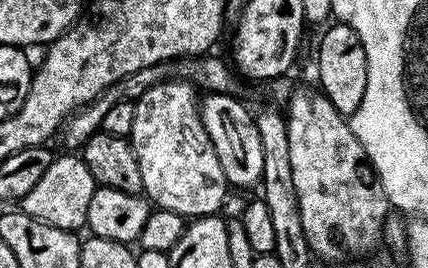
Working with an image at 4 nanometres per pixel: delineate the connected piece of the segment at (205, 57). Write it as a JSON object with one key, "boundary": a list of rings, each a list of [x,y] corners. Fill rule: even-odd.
{"boundary":[[[203,54],[197,58],[186,58],[179,64],[174,62],[153,64],[144,70],[136,70],[136,74],[128,74],[128,78],[120,78],[120,82],[116,82],[112,86],[105,88],[92,103],[86,104],[84,107],[78,109],[78,111],[66,121],[64,125],[64,136],[66,132],[67,142],[75,144],[75,146],[85,144],[93,132],[101,129],[102,123],[104,122],[104,114],[108,114],[108,110],[112,110],[112,106],[116,106],[120,102],[134,104],[152,86],[156,86],[157,84],[161,84],[163,80],[177,76],[197,86],[199,89],[206,88],[202,90],[205,90],[207,93],[227,92],[229,96],[238,96],[240,92],[240,90],[238,90],[239,77],[236,75],[235,69],[233,67],[230,69],[220,57],[214,55],[215,54]]]}

